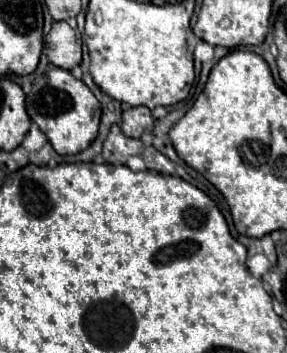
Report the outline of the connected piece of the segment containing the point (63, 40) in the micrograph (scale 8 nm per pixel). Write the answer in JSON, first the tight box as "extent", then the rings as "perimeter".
{"extent":[44,21,82,69],"perimeter":[[[54,21],[44,41],[50,63],[60,69],[72,69],[82,60],[82,45],[76,31],[66,21]]]}

